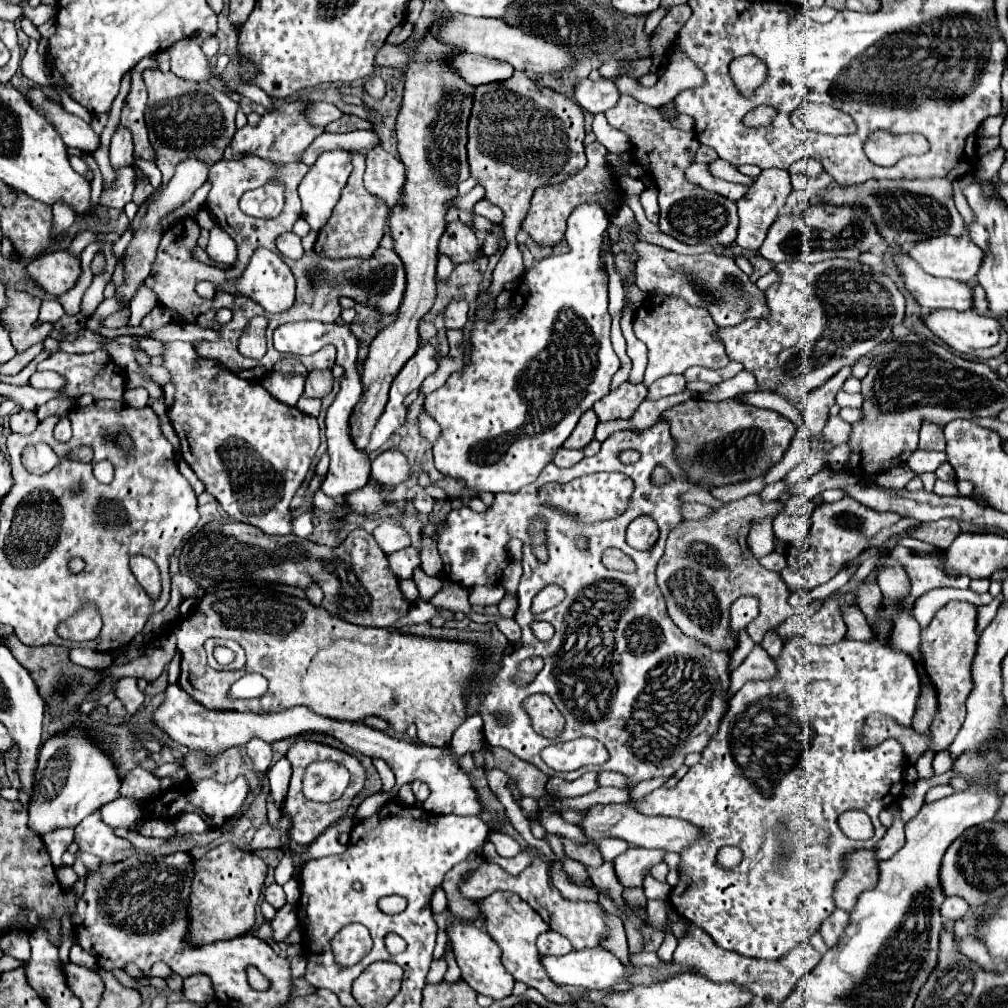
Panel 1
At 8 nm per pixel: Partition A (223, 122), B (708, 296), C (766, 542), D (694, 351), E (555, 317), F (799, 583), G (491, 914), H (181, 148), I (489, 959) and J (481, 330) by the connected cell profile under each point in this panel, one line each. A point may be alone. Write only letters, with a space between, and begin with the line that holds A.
A H
B
C
D
E J
F
G
I

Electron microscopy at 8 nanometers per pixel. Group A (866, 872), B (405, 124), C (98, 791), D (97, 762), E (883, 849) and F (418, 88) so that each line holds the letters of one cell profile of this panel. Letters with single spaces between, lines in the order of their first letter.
A
B F
C D
E

